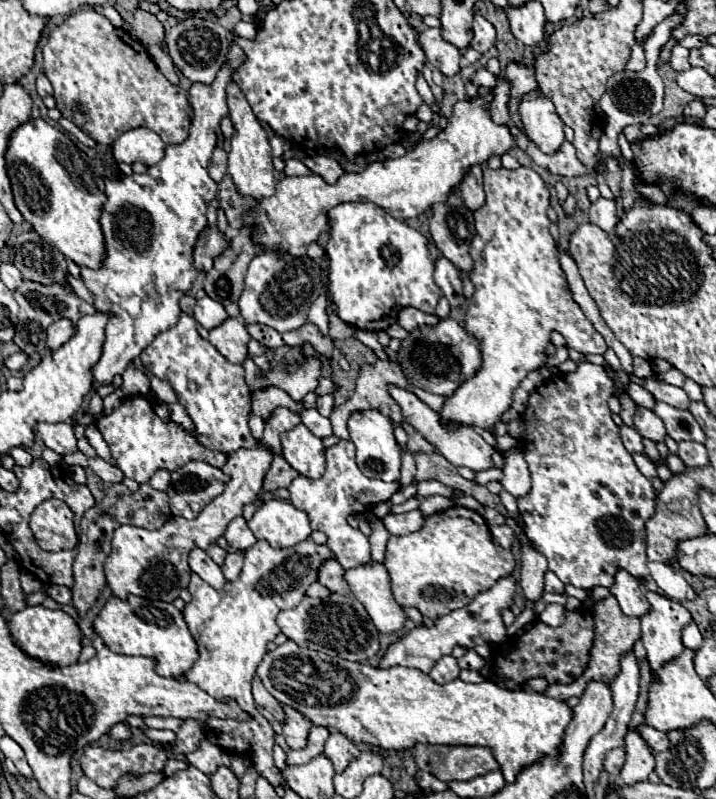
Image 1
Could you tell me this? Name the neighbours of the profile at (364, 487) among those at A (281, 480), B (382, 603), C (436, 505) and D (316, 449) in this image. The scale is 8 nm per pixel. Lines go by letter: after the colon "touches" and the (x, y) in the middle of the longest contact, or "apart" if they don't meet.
A: touches (292, 480)
B: touches (358, 566)
C: apart
D: touches (323, 471)

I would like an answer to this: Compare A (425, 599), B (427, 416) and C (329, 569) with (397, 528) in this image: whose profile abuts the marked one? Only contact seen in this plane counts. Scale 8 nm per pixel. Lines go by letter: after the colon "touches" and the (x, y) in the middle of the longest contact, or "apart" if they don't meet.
A: touches (410, 533)
B: apart
C: apart

